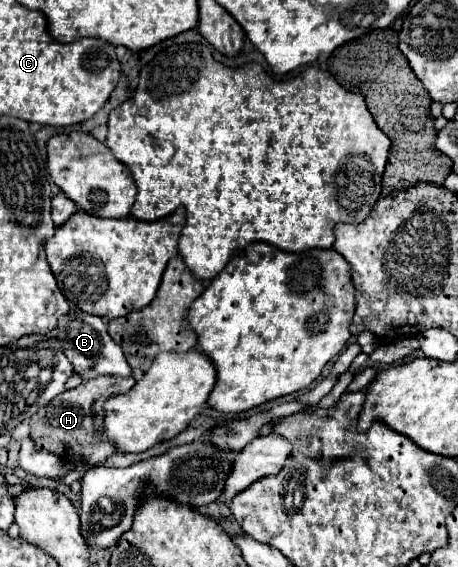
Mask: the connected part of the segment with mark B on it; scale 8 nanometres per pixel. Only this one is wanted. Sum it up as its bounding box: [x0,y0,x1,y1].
[57,310,131,380]

